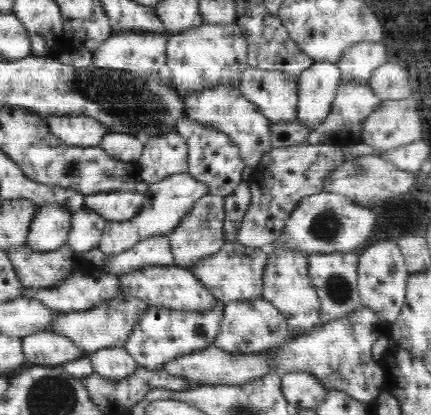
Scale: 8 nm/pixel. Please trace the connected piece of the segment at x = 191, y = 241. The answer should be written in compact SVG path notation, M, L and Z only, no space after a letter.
M208 193L194 202L186 216L168 236L170 238L171 252L174 256L174 266L192 268L202 263L206 258L219 252L225 244L224 233L224 202L225 197Z

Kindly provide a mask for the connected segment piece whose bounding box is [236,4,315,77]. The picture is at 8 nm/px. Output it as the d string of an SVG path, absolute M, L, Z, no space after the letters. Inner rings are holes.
M263 4L248 6L244 10L244 14L237 16L236 23L242 29L242 36L247 42L247 61L250 67L280 71L289 74L291 77L297 77L315 63L290 38L288 30L282 25L280 17L268 12Z

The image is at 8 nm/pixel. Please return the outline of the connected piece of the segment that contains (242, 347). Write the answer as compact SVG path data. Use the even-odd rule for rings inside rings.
M263 298L250 302L227 303L224 308L224 317L219 326L219 333L213 345L229 353L257 353L264 349L278 347L288 340L287 321L282 314Z

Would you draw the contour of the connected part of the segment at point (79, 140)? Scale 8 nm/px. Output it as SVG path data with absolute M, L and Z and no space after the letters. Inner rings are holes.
M46 115L43 119L54 136L72 146L99 145L107 133L100 121L88 116Z

